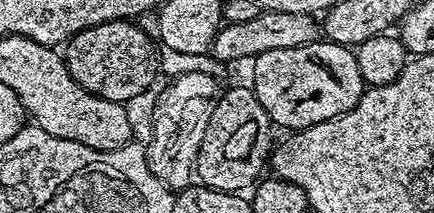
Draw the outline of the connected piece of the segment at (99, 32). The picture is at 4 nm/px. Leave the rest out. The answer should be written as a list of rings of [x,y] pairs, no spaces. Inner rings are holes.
[[[130,20],[96,24],[96,28],[72,36],[65,43],[64,57],[72,80],[109,102],[130,104],[153,84],[154,74],[159,73],[155,39]]]

